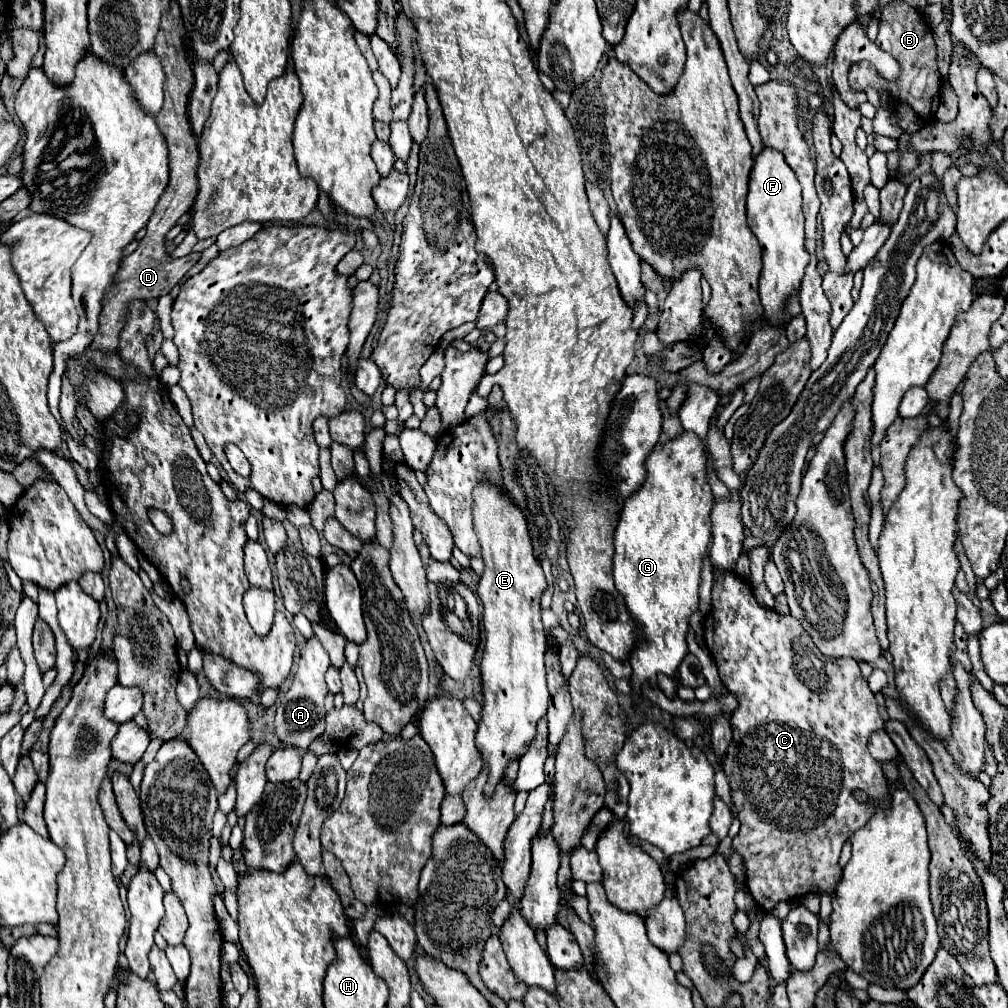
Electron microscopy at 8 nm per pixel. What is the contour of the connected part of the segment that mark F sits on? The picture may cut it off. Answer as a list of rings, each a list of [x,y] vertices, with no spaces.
[[[763,146],[759,156],[753,160],[749,174],[747,192],[747,224],[755,238],[759,240],[763,252],[763,270],[759,278],[758,293],[765,302],[767,322],[779,322],[785,316],[785,302],[793,290],[799,290],[801,276],[805,274],[805,264],[809,254],[805,252],[805,228],[801,210],[801,186],[793,170],[785,162],[783,154]]]

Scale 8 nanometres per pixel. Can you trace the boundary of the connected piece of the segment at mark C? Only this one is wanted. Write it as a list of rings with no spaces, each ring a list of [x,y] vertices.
[[[721,570],[715,572],[715,584],[713,584],[713,608],[705,620],[705,644],[717,664],[719,670],[719,678],[725,684],[725,688],[737,698],[737,708],[731,712],[731,730],[733,730],[733,740],[729,744],[725,762],[723,762],[723,770],[725,776],[729,780],[731,786],[731,796],[737,808],[737,816],[741,820],[741,830],[739,834],[733,838],[733,848],[737,850],[737,854],[743,858],[745,862],[745,876],[747,876],[747,888],[749,894],[753,896],[753,900],[757,902],[759,910],[763,912],[771,912],[779,902],[787,902],[799,896],[805,896],[809,892],[815,894],[835,894],[835,886],[841,880],[841,866],[839,866],[839,854],[843,844],[847,842],[847,838],[859,830],[861,826],[865,826],[865,822],[869,820],[869,816],[873,814],[875,808],[871,808],[869,804],[859,804],[855,800],[855,790],[863,790],[867,792],[867,796],[879,798],[881,806],[889,804],[889,792],[887,792],[887,780],[883,776],[881,764],[877,760],[873,760],[867,752],[867,740],[869,734],[875,730],[883,728],[883,720],[877,712],[877,702],[873,692],[869,690],[867,680],[861,676],[859,672],[859,664],[853,658],[831,658],[819,652],[819,648],[813,644],[813,640],[809,638],[809,634],[805,632],[805,628],[801,626],[801,622],[793,616],[781,616],[775,610],[767,610],[761,608],[751,592],[751,586],[747,580],[737,578],[735,572],[731,570]]]

